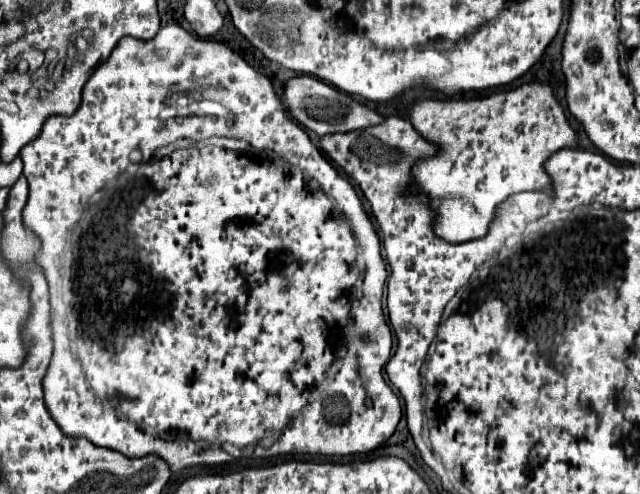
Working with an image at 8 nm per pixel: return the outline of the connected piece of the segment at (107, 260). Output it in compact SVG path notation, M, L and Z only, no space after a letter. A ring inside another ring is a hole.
M165 25L165 27L161 27L159 33L157 33L153 39L149 39L149 41L141 41L141 39L133 39L133 37L123 37L123 39L115 45L111 57L109 57L105 63L101 63L101 65L95 69L95 73L91 75L91 79L87 81L87 85L85 85L85 89L83 89L83 105L79 105L79 109L77 109L71 117L61 117L61 115L49 117L47 123L45 123L45 127L43 127L43 131L41 131L41 135L39 135L35 141L31 141L29 145L25 145L25 147L21 149L19 155L21 155L21 161L23 161L23 175L25 175L27 181L29 181L29 201L27 201L25 209L23 209L23 225L25 225L29 231L33 231L33 233L39 237L39 241L41 241L41 247L39 247L39 253L37 253L35 259L39 261L39 267L43 269L43 273L49 284L50 293L50 326L53 338L53 355L51 357L51 363L49 363L49 369L47 369L47 373L45 373L45 377L43 377L45 405L47 405L47 409L49 409L53 421L61 427L61 431L63 431L67 437L73 437L73 439L83 437L83 439L91 441L93 445L99 445L99 447L107 447L107 449L119 451L119 453L123 453L123 455L129 457L129 459L145 457L145 455L155 455L155 457L163 459L163 461L169 465L169 469L171 469L173 473L177 473L177 471L181 471L183 467L191 467L191 465L221 465L221 463L231 461L233 457L223 449L225 443L231 443L231 445L237 447L237 449L249 447L249 451L253 451L253 457L273 457L273 455L289 455L289 453L353 455L353 453L367 453L367 451L373 451L373 449L377 449L383 441L387 441L387 439L393 435L393 431L395 431L395 427L397 427L397 423L399 423L399 419L401 419L401 403L399 403L397 395L391 391L391 387L387 385L385 375L383 375L383 367L387 365L387 361L389 361L389 357L391 357L393 333L391 333L391 327L386 323L382 309L383 289L389 274L387 273L385 262L381 256L381 242L379 236L373 227L373 223L371 223L371 219L369 219L369 215L365 213L363 203L361 203L359 195L355 193L353 185L351 185L347 179L343 179L343 177L339 175L339 171L335 169L335 165L331 165L331 163L323 157L323 153L313 145L313 141L309 139L309 135L295 123L295 119L291 121L289 113L285 111L281 99L277 97L277 93L275 93L275 89L273 89L273 85L271 85L271 81L269 81L265 75L259 75L253 67L249 67L249 65L245 63L245 59L239 57L235 51L231 51L227 45L223 45L223 43L219 43L219 41L211 41L211 39L199 39L199 37L187 33L187 31L185 31L183 27L179 27L179 25ZM175 93L201 93L203 97L207 97L207 99L219 103L221 107L225 107L227 117L225 117L225 115L217 115L217 117L215 117L215 131L213 131L213 137L202 139L198 142L184 138L171 143L171 137L169 137L167 133L161 133L161 131L165 129L165 121L159 121L159 113L167 107L169 99L171 99ZM133 151L141 151L141 155L143 155L145 159L141 159L141 161L137 163L137 165L139 165L137 175L135 175L135 177L127 177L127 173L123 173L123 171L125 171L127 165L131 163L131 153L133 153ZM357 251L360 259L363 259L363 263L365 263L363 283L361 283L361 285L355 285L355 283L359 281L359 275L361 275L361 273L359 273L359 267L357 267ZM335 358L339 363L337 363L337 371L335 371L335 375L333 375L333 373L331 373L331 367L333 367L333 363L335 363ZM87 383L89 383L89 387L93 389L95 397L93 397L91 389L87 389ZM263 439L267 439L269 445L263 445L263 443L261 443Z

